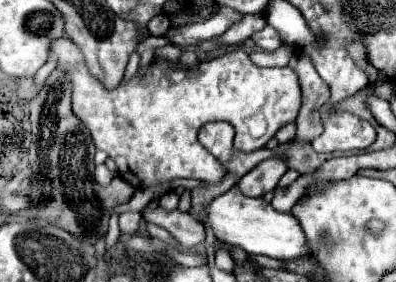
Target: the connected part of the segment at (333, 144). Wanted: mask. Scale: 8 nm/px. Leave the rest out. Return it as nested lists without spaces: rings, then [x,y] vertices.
[[[325,105],[321,109],[325,131],[311,141],[313,149],[319,153],[335,151],[363,151],[375,141],[375,129],[365,119],[345,113],[329,111]]]

